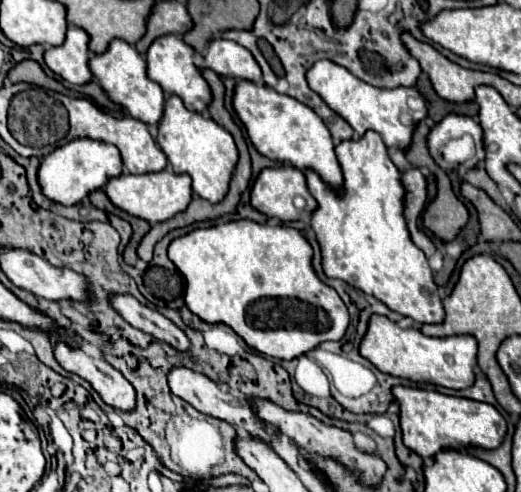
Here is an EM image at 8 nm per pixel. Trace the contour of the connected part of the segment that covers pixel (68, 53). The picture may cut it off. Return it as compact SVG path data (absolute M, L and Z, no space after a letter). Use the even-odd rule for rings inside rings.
M70 24L66 32L66 42L62 46L52 46L46 50L44 54L46 66L54 74L68 80L70 84L92 82L94 76L88 66L90 62L88 44L90 44L90 36L82 28Z

